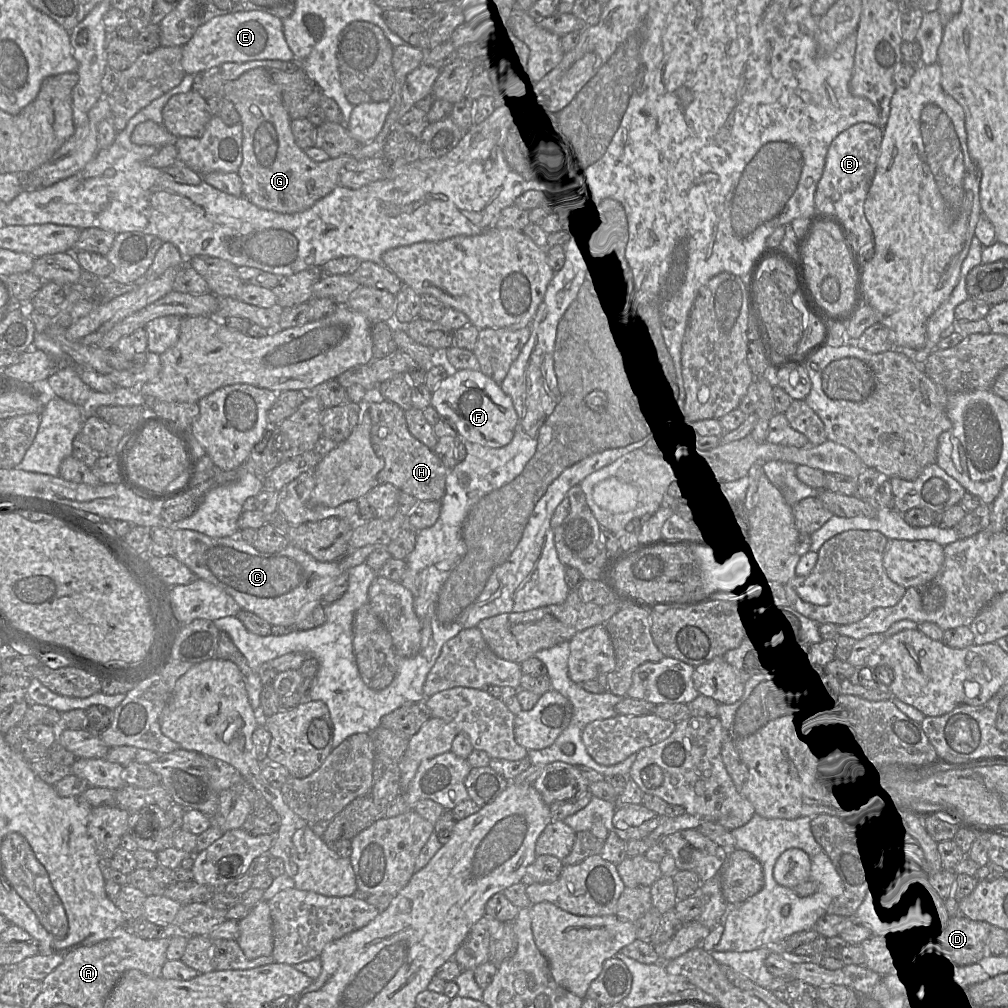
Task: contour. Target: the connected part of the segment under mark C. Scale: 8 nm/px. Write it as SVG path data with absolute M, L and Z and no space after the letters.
M193 530L172 532L173 556L198 578L229 594L240 609L256 614L272 626L303 621L322 602L326 589L348 569L365 563L376 546L350 551L336 561L318 561L300 548L288 544L276 552L260 552L238 536L213 538Z

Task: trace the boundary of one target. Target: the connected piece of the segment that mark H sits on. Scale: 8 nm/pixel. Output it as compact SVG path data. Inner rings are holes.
M377 397L368 400L368 410L371 418L371 445L376 455L384 460L384 467L376 476L377 483L390 483L418 501L441 501L448 470L433 449L410 433L405 411L397 404Z

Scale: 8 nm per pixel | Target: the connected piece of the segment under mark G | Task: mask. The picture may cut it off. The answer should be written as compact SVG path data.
M251 69L239 78L225 82L222 95L234 104L243 127L243 161L237 172L242 181L242 196L259 208L293 214L309 209L339 185L340 169L354 156L347 154L323 162L315 162L307 156L294 140L291 118L283 105L279 86L270 76L270 69Z

